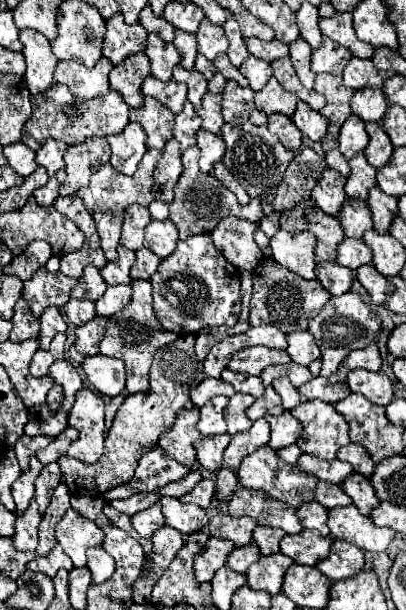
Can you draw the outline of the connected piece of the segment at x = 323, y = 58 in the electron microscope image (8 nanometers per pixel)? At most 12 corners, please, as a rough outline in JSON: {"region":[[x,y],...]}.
{"region":[[331,38],[313,52],[311,70],[341,76],[351,54]]}

